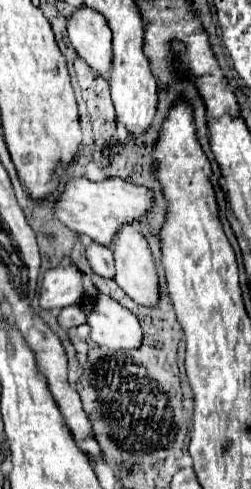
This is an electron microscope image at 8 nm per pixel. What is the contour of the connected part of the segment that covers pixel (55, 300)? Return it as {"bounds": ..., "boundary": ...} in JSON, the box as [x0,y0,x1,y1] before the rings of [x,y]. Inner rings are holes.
{"bounds":[39,264,85,308],"boundary":[[[77,264],[69,266],[55,266],[45,272],[43,290],[39,296],[41,308],[65,308],[73,304],[81,304],[85,298],[83,288],[83,272]]]}

